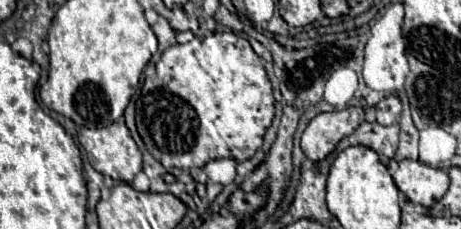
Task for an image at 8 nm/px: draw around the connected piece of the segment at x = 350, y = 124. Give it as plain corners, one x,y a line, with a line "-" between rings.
348,107
314,117
302,135
304,155
314,163
326,159
344,137
360,127
360,123
364,123
362,107

